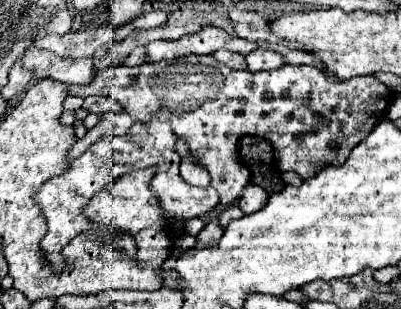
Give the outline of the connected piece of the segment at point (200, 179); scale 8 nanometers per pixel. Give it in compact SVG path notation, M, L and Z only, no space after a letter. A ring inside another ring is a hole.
M185 156L181 160L181 178L191 184L191 186L199 186L199 188L205 188L211 184L211 178L209 174L205 174L205 170L195 162L195 158L191 156Z

